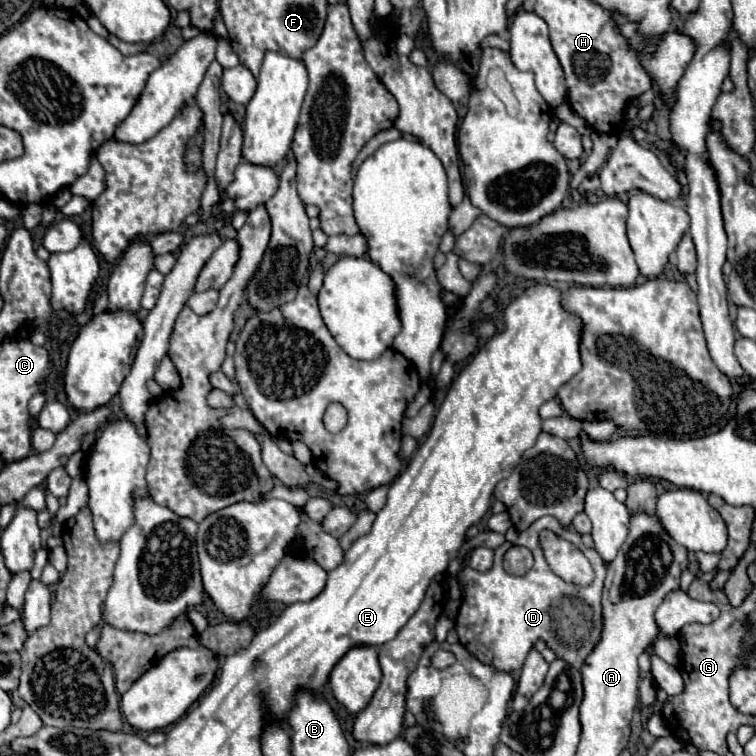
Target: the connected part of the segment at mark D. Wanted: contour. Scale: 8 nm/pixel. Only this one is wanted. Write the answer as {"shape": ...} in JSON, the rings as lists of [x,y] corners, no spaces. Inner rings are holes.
{"shape":[[[553,517],[537,519],[529,529],[519,533],[515,545],[527,547],[535,557],[533,569],[523,577],[509,575],[501,567],[503,553],[511,547],[511,543],[503,543],[501,547],[495,549],[495,563],[489,573],[480,573],[468,566],[461,571],[461,581],[465,583],[465,595],[459,607],[459,619],[455,623],[455,629],[459,633],[459,643],[481,663],[493,667],[495,671],[511,673],[521,669],[533,643],[537,639],[543,639],[547,647],[555,651],[555,655],[561,661],[569,663],[575,669],[581,669],[583,661],[601,639],[601,629],[603,629],[601,591],[605,579],[603,559],[597,555],[595,549],[587,549],[581,543],[581,535],[577,531],[565,529]],[[543,529],[553,529],[559,537],[569,539],[573,545],[581,549],[581,553],[591,561],[595,569],[595,579],[591,585],[579,587],[579,585],[565,583],[551,569],[545,567],[539,547],[539,533]]]}

